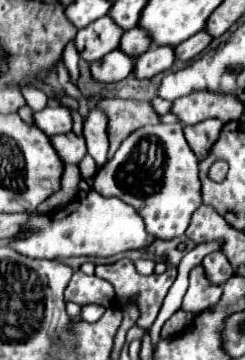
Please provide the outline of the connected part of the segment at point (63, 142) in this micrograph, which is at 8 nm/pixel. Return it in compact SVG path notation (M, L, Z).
M74 132L54 136L54 138L52 138L52 144L54 144L58 156L60 156L64 162L74 162L74 164L78 164L78 162L86 156L86 142L84 142L82 136L78 136L78 134L74 134Z

